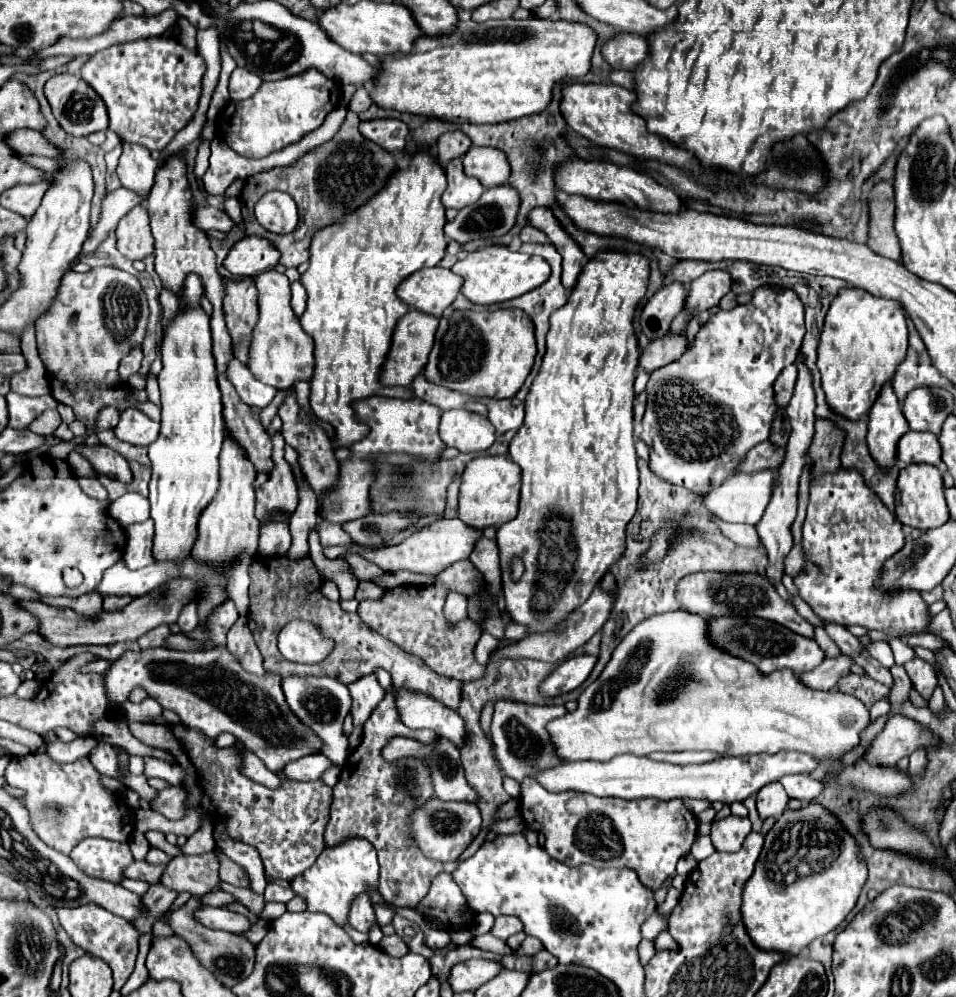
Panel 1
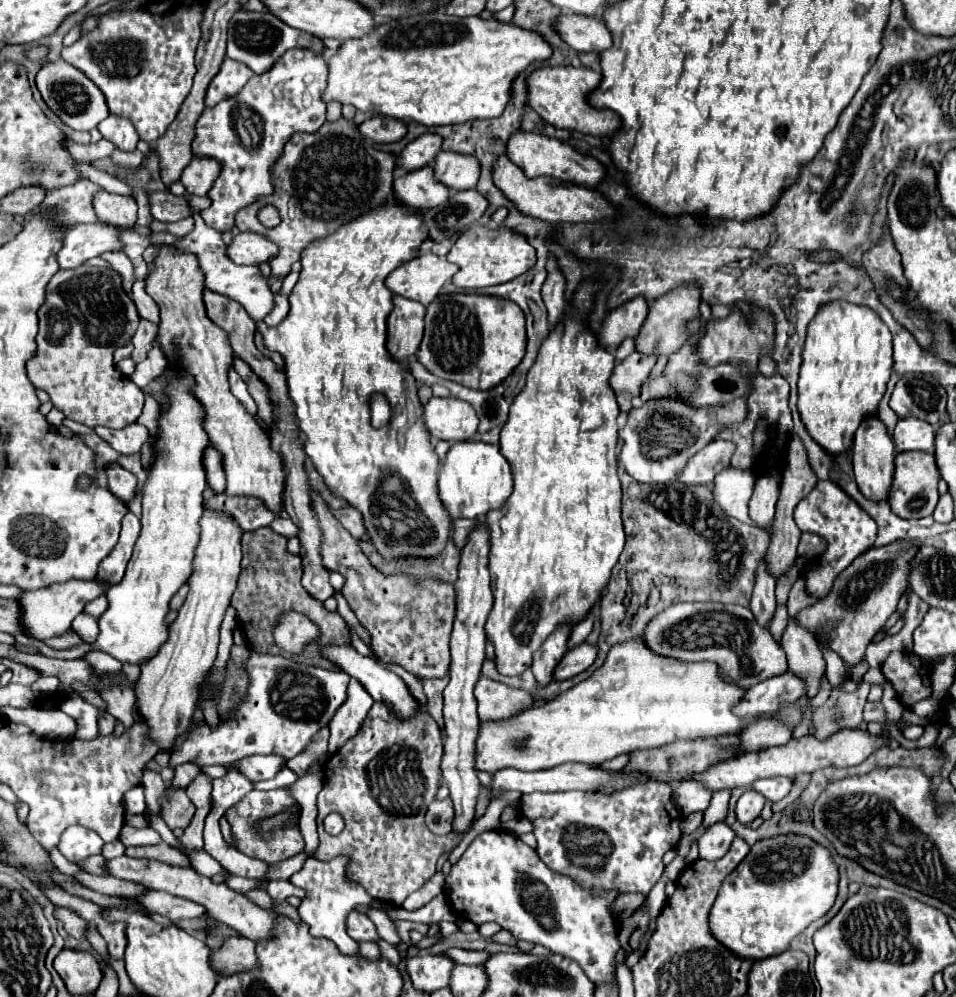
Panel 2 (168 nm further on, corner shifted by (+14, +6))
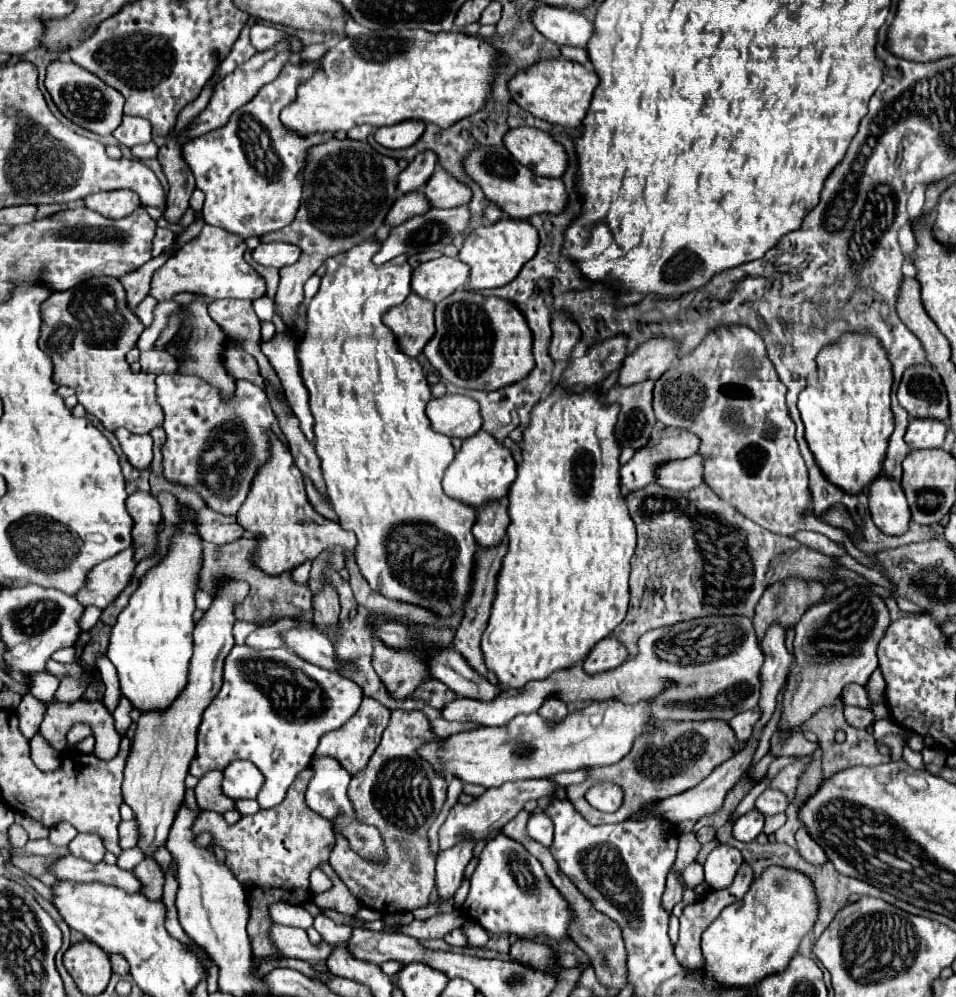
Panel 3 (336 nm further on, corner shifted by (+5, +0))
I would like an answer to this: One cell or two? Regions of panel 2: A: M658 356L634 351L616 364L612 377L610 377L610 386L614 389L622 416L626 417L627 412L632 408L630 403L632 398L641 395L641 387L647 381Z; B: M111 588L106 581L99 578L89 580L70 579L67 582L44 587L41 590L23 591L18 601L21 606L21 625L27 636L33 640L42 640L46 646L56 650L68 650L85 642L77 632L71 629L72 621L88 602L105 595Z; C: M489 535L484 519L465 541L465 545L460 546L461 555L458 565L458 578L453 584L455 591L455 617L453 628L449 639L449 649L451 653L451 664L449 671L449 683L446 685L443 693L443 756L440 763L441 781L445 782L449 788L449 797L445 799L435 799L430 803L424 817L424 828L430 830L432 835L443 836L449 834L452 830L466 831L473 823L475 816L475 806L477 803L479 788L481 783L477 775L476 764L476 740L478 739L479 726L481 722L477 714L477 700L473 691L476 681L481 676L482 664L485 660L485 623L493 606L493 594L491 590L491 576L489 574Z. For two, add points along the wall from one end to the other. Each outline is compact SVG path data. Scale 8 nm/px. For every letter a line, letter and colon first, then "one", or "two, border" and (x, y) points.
A: one
B: two, border (70, 629), (64, 633), (48, 637), (44, 641)
C: two, border (450, 797), (454, 810), (452, 818), (453, 829)

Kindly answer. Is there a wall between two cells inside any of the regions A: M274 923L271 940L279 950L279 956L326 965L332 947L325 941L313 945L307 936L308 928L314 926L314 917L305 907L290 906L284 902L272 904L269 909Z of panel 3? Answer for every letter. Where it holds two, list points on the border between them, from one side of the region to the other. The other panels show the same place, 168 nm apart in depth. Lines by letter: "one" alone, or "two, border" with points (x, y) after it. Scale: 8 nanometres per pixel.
A: two, border (274, 923), (293, 925), (305, 930)

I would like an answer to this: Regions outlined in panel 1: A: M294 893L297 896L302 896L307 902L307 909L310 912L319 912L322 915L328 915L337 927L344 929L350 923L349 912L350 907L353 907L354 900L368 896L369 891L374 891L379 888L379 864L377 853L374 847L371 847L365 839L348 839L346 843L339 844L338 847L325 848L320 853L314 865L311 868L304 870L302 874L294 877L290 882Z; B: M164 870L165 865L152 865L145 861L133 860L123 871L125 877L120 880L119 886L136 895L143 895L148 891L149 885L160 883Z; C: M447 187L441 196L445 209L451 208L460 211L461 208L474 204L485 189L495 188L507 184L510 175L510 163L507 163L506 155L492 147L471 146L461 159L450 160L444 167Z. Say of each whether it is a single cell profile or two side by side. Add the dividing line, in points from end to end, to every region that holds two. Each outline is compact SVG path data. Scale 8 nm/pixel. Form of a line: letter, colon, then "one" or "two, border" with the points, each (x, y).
A: one
B: two, border (124, 877), (139, 879), (145, 881), (148, 885)
C: two, border (461, 159), (462, 170), (467, 175), (475, 178), (485, 188)

